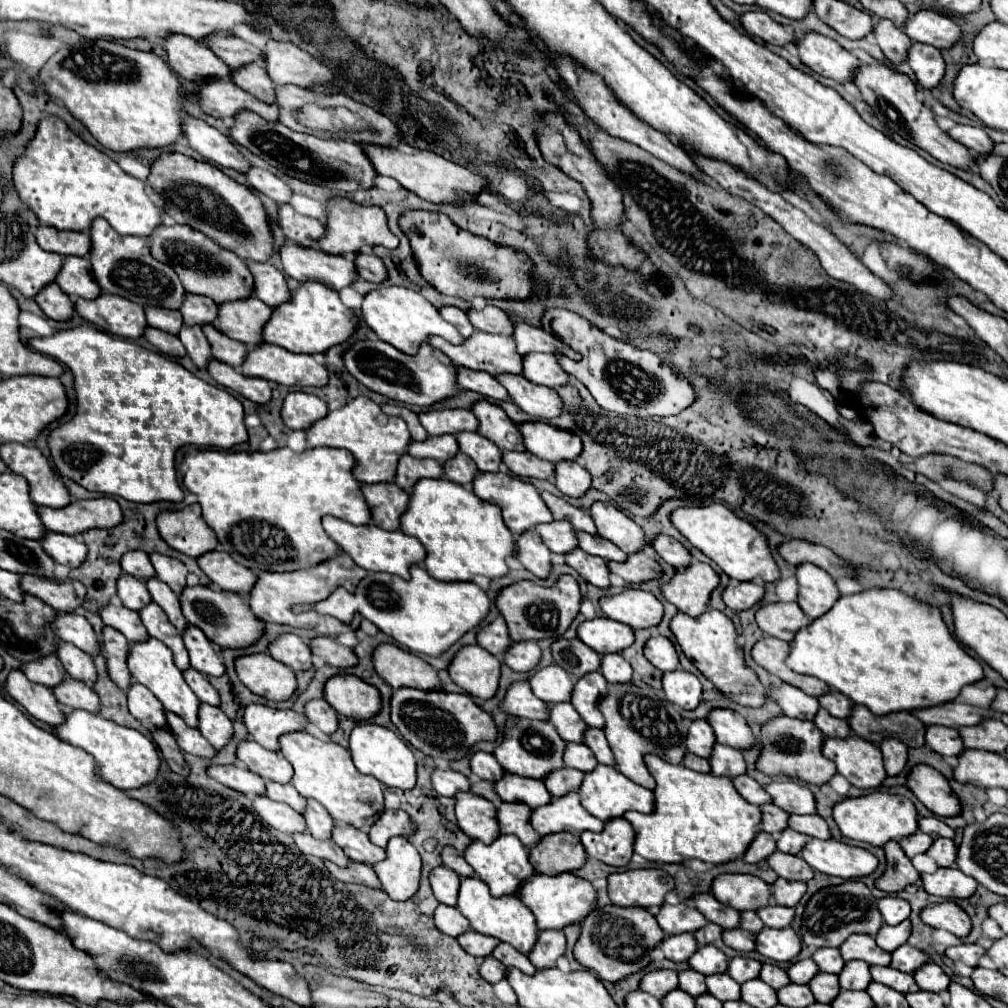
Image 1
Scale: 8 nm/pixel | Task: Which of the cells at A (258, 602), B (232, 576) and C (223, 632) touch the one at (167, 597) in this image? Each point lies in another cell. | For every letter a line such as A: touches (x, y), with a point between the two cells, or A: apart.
A: apart
B: apart
C: touches (181, 610)

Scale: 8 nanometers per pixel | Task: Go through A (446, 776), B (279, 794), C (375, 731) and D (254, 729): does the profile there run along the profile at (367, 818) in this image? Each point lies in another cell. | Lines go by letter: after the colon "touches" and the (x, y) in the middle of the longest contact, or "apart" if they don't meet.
A: apart
B: touches (297, 791)
C: touches (363, 773)
D: touches (285, 733)

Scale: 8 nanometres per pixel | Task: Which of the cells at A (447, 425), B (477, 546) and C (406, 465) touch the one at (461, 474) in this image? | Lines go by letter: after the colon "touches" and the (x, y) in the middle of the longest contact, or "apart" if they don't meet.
A: apart
B: touches (456, 482)
C: touches (442, 469)

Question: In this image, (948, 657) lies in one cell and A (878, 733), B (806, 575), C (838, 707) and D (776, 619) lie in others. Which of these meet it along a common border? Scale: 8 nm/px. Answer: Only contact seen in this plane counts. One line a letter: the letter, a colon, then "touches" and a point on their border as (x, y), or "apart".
A: touches (883, 713)
B: touches (826, 611)
C: touches (842, 693)
D: touches (798, 629)

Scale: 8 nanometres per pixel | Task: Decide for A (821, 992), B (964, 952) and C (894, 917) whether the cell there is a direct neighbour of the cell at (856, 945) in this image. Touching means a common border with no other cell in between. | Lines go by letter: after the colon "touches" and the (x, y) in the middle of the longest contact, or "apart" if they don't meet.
A: apart
B: apart
C: apart

